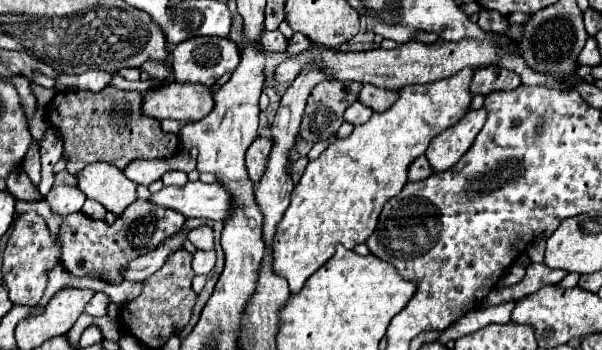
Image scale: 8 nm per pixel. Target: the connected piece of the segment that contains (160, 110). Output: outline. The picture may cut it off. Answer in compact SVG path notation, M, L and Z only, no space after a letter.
M167 83L143 97L143 109L149 117L177 119L181 123L201 121L213 111L211 89L201 83Z

